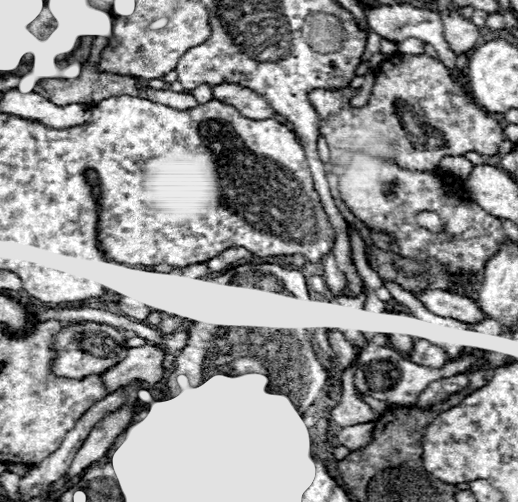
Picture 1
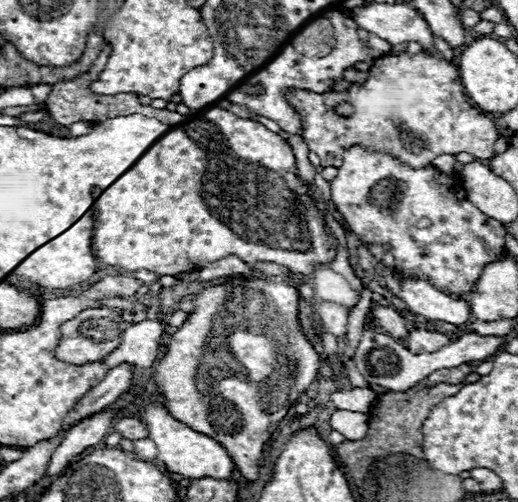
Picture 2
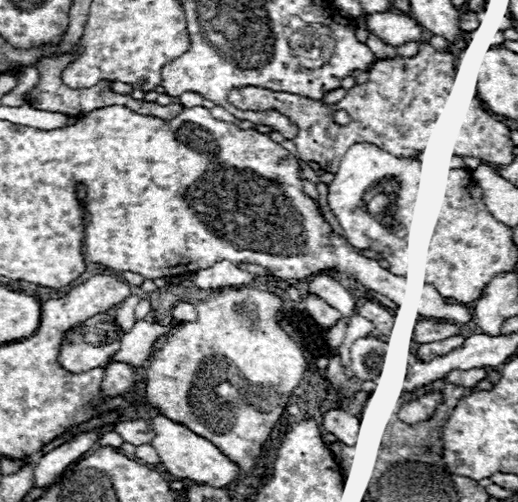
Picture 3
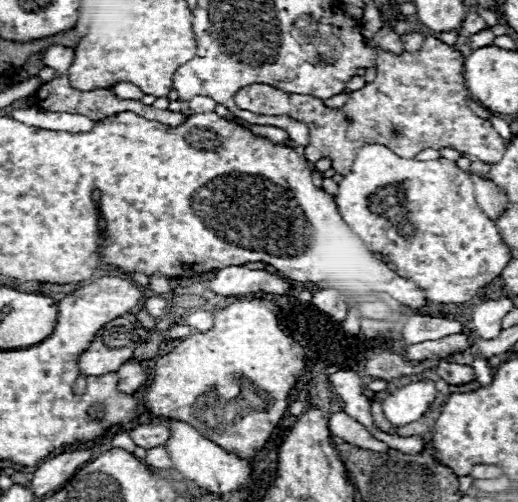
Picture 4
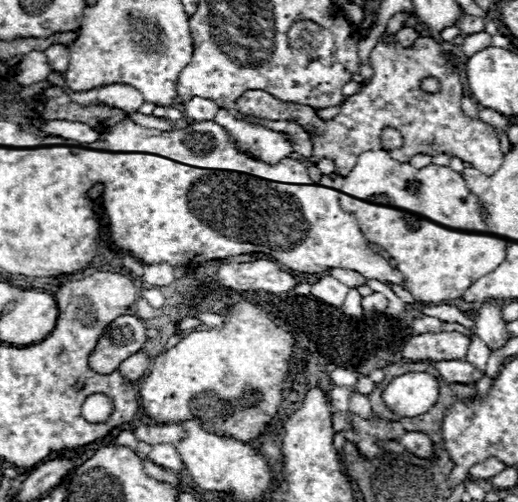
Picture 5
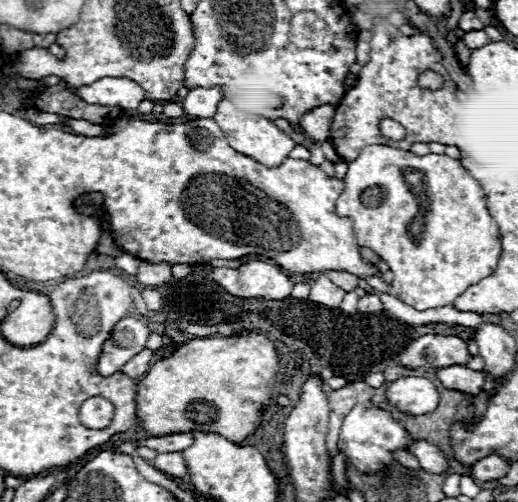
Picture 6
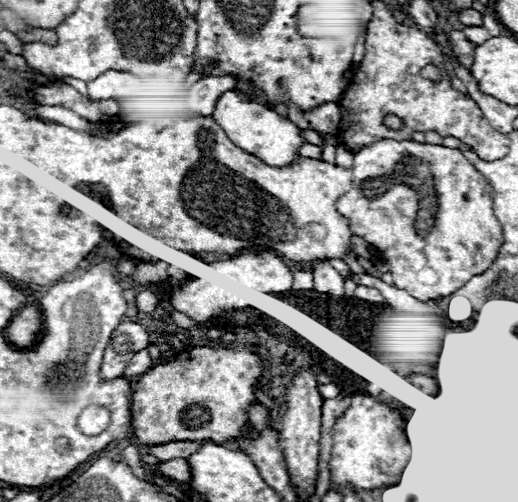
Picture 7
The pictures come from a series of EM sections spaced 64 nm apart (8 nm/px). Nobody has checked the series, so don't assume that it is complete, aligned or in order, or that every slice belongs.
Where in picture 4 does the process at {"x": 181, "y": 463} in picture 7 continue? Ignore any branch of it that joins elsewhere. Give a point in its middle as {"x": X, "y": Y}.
{"x": 158, "y": 459}

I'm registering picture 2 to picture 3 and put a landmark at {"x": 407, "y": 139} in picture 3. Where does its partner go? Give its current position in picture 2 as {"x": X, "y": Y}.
{"x": 413, "y": 136}

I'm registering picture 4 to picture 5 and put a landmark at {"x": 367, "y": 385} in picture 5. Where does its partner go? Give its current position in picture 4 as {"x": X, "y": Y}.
{"x": 366, "y": 390}

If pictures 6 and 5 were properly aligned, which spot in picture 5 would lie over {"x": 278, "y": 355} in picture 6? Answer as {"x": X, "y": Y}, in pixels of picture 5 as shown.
{"x": 279, "y": 349}

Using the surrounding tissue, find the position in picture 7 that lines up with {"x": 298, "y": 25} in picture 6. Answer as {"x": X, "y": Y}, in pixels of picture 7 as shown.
{"x": 302, "y": 16}

